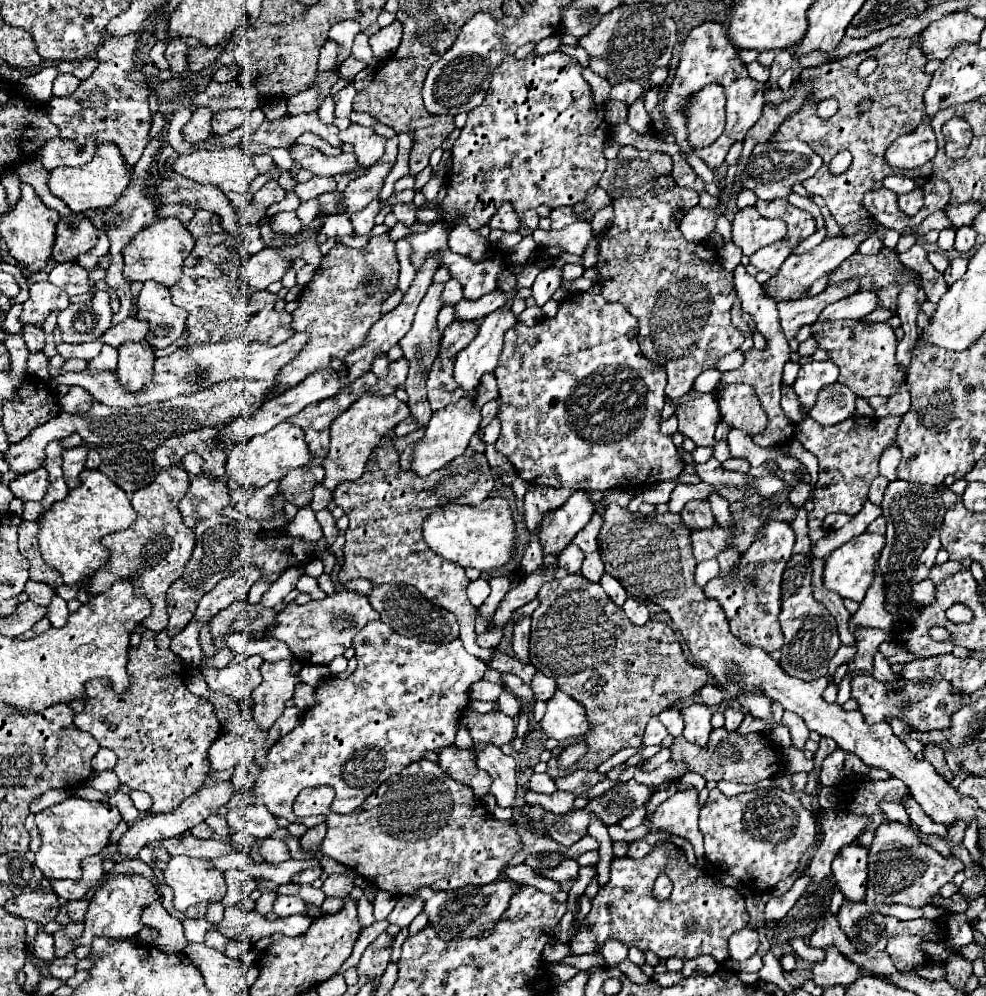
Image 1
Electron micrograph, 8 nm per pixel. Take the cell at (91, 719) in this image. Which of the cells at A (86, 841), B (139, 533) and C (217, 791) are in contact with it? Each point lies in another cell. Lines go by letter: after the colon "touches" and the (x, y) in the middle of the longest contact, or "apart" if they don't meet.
A: apart
B: touches (149, 629)
C: touches (180, 803)

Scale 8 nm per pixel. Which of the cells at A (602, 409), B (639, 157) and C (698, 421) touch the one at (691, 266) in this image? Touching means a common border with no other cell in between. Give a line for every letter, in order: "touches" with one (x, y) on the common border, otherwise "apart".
A: touches (637, 341)
B: touches (644, 193)
C: touches (679, 396)

